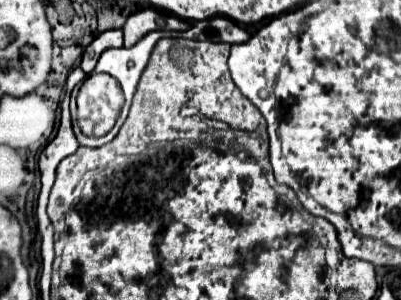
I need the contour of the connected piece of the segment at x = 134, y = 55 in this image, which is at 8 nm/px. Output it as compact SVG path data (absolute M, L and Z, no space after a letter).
M153 31L153 33L147 33L139 43L135 43L133 47L121 47L121 49L109 49L101 55L95 71L97 73L107 73L111 77L115 77L125 93L125 99L127 99L127 105L125 105L125 111L127 113L127 107L129 107L129 101L133 97L133 91L139 83L139 77L149 61L149 55L155 47L155 43L161 39L161 37L173 37L171 31Z

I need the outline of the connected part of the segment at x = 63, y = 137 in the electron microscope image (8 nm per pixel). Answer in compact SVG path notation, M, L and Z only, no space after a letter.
M65 113L61 117L61 125L59 125L59 131L55 135L55 139L51 141L43 149L43 153L39 155L39 171L41 171L41 187L36 208L37 221L47 221L49 219L47 215L47 205L51 187L55 183L55 173L57 173L57 165L69 157L71 153L75 153L79 147L77 139L75 139L75 133L71 129L71 121L69 121L69 115Z

